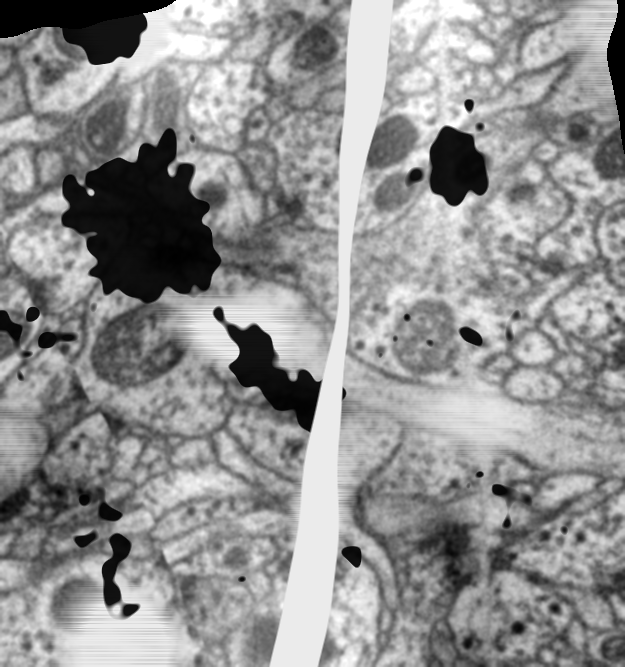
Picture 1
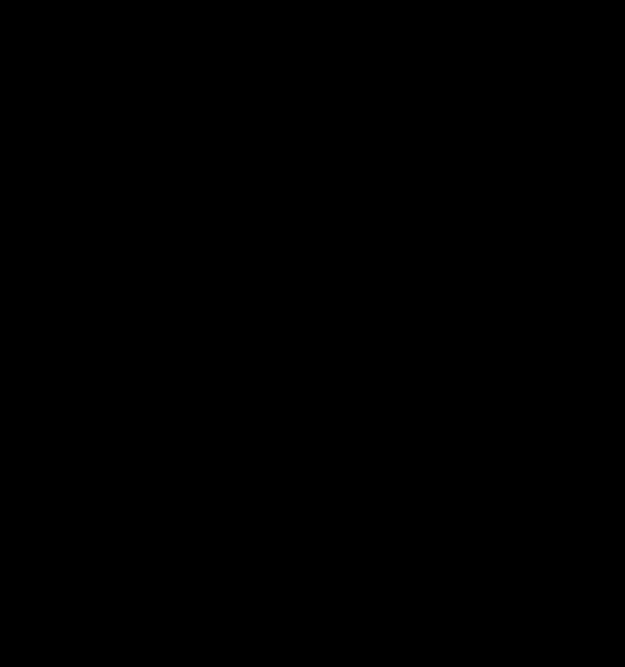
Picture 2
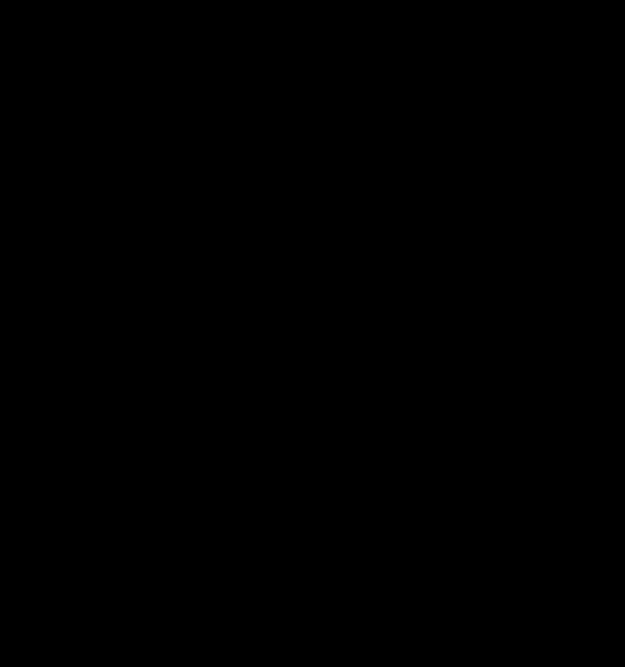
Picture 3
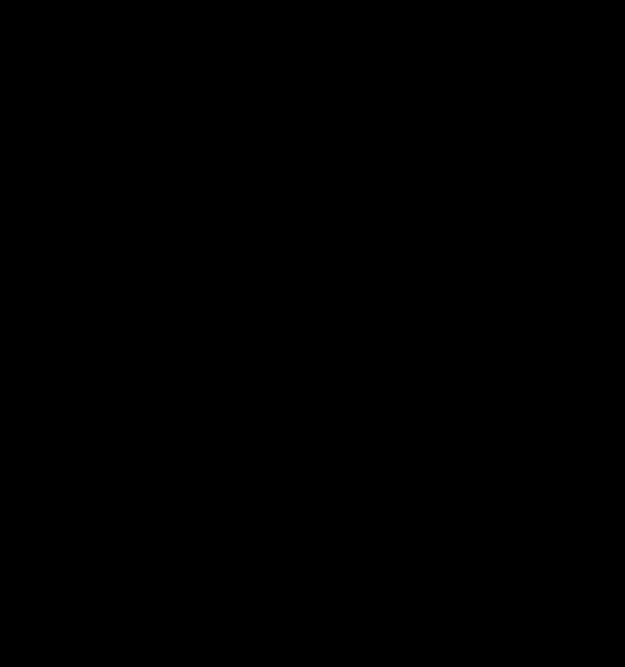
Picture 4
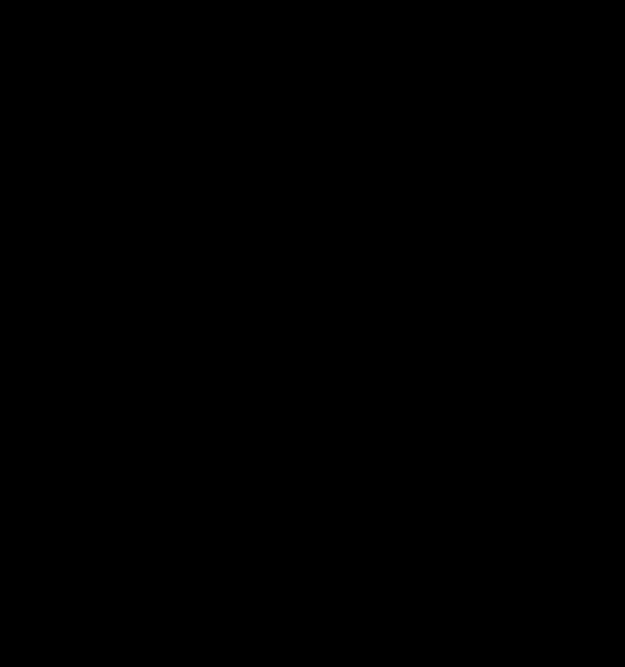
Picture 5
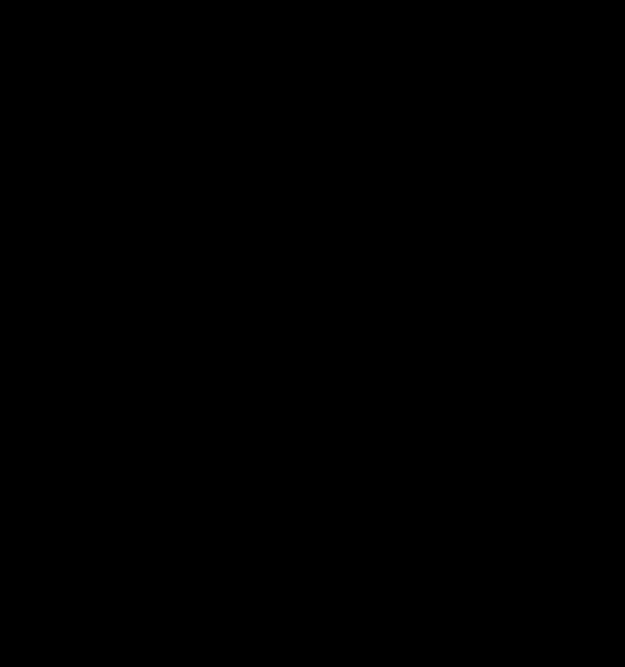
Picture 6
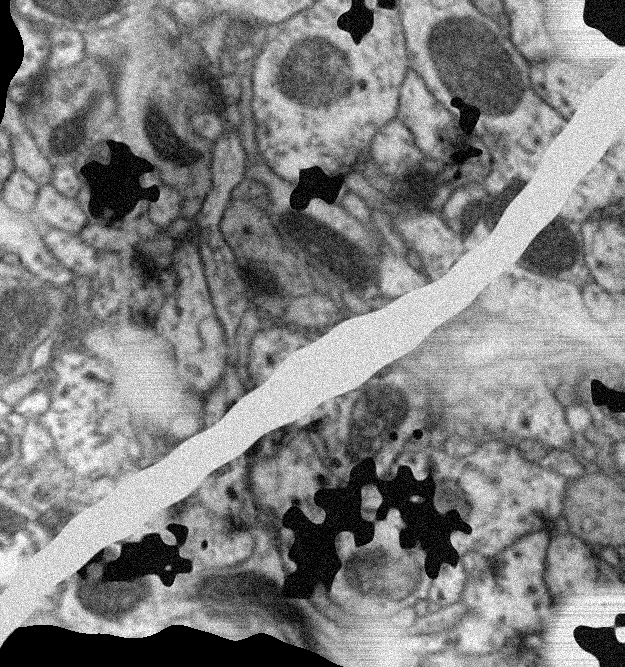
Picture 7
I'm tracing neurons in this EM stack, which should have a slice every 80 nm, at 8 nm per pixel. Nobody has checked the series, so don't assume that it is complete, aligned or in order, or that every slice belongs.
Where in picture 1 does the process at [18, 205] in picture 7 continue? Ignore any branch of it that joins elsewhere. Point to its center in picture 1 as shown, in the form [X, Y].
[597, 307]

